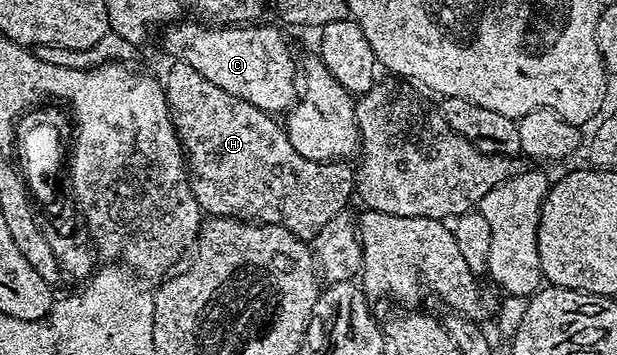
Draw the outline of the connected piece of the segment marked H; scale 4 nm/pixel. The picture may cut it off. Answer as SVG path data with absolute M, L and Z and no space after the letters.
M179 60L170 65L169 73L163 76L163 87L187 157L189 188L202 213L213 218L283 226L300 240L309 242L331 218L346 211L345 203L355 196L355 172L352 167L348 168L348 163L303 158L303 154L291 146L288 131L282 125L280 128L270 113L251 106L251 102L243 102L243 98L235 98L235 94L227 94L227 90L219 90L215 82L207 82L207 78L187 66L187 62Z

